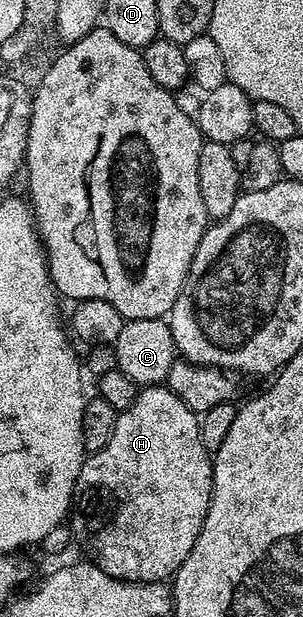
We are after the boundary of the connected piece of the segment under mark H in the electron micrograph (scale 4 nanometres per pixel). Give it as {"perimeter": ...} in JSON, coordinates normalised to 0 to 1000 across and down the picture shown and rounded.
{"perimeter":[[[551,626],[465,627],[449,637],[439,655],[386,673],[376,703],[363,703],[363,716],[350,716],[350,723],[337,723],[337,729],[281,737],[277,754],[264,757],[264,771],[251,776],[257,817],[267,817],[317,841],[317,849],[330,854],[304,869],[304,895],[317,900],[310,903],[317,919],[393,940],[469,947],[512,947],[578,935],[601,911],[614,911],[627,891],[640,891],[640,878],[653,878],[660,854],[673,849],[686,822],[700,817],[703,750],[693,729],[660,708],[660,674],[634,668],[627,658],[614,658],[614,652],[601,652],[601,645],[587,645],[587,639],[574,639]]]}

